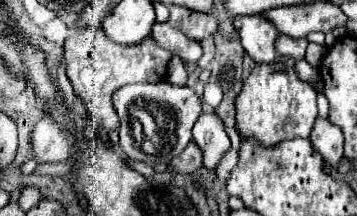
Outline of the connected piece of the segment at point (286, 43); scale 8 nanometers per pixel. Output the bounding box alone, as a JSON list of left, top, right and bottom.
[276,34,308,60]

